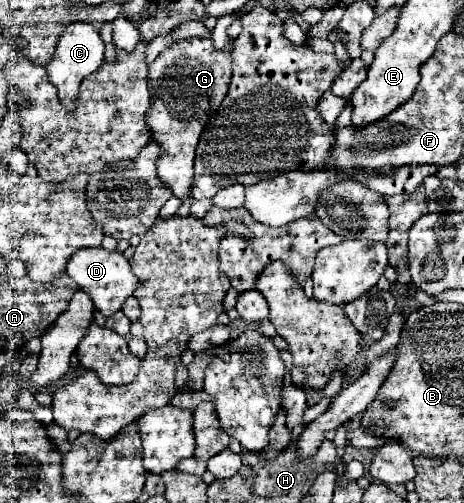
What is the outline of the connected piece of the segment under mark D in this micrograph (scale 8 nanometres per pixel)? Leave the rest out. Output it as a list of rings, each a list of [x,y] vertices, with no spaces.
[[[84,248],[78,250],[70,262],[68,262],[68,276],[90,296],[90,300],[94,302],[94,308],[98,312],[102,312],[106,318],[110,318],[112,314],[116,314],[124,300],[128,296],[132,296],[132,292],[136,290],[136,276],[132,274],[130,262],[124,258],[124,254],[120,252],[108,252],[104,248]]]

